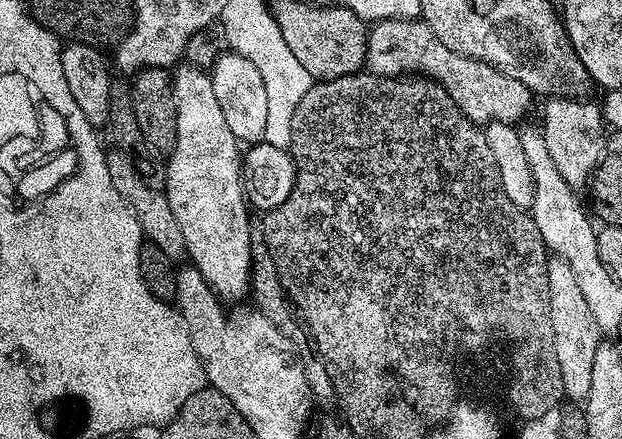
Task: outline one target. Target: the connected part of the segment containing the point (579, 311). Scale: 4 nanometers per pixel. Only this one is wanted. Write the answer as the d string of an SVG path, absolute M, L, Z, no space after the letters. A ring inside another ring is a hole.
M560 258L549 260L549 332L553 336L551 351L561 375L562 393L573 399L570 401L585 401L591 390L591 370L595 370L595 354L602 346L603 333L587 306L587 298L583 298L583 290L579 290L571 266Z

